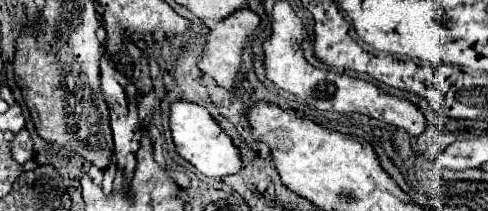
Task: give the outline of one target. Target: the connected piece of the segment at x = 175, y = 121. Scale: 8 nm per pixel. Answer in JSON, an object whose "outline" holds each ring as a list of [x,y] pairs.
{"outline":[[[185,100],[171,104],[169,126],[171,126],[171,138],[175,144],[175,152],[183,160],[187,160],[191,166],[195,166],[203,176],[223,178],[223,176],[229,176],[229,174],[235,174],[237,170],[241,170],[241,156],[239,156],[237,146],[217,126],[217,122],[211,118],[211,114],[203,106],[185,102]]]}

